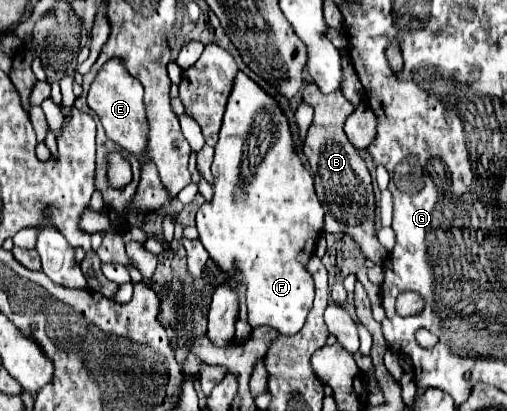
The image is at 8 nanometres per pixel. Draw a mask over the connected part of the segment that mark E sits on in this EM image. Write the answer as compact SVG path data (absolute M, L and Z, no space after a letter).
M120 59L108 61L88 91L88 107L98 115L108 139L118 143L124 151L138 155L140 159L144 155L146 135L148 135L148 123L146 123L142 97L144 97L142 85L126 71Z

